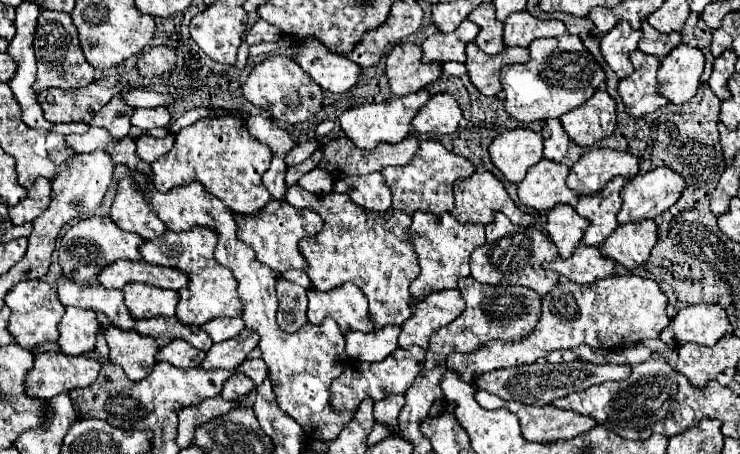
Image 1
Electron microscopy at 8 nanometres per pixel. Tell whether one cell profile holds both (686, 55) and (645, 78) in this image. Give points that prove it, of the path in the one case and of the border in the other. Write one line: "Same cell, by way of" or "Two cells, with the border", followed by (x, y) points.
Two cells, with the border (660, 59), (660, 66), (657, 72), (656, 95), (659, 95), (660, 97), (667, 99), (668, 103)

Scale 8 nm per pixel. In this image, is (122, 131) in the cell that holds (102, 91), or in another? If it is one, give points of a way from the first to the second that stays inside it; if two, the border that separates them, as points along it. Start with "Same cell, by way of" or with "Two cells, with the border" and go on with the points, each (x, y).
Two cells, with the border (89, 123), (91, 118), (105, 104), (108, 104), (113, 96), (125, 92)

